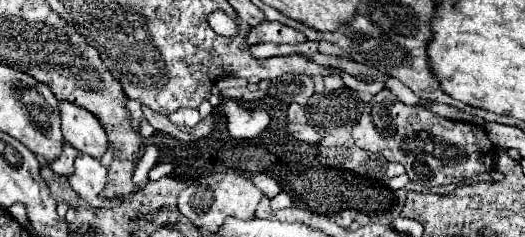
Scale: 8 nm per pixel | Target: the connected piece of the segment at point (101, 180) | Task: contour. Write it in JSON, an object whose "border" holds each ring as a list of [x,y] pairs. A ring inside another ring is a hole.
{"border":[[[87,154],[75,158],[75,172],[67,176],[71,188],[93,208],[111,208],[119,202],[119,198],[101,198],[101,190],[107,184],[105,166]]]}

